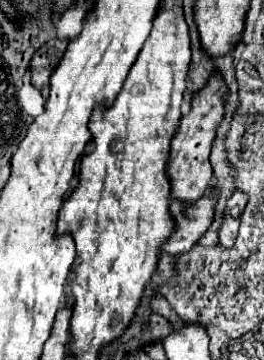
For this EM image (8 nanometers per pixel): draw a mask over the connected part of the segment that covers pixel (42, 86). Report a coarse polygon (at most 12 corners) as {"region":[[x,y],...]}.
{"region":[[51,39],[29,61],[31,83],[47,99],[49,77],[69,39]]}

